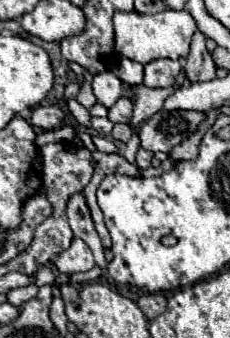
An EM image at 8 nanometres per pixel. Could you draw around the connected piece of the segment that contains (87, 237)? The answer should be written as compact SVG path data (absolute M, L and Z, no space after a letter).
M80 191L74 193L68 199L68 203L66 203L66 217L68 217L68 223L70 223L72 231L74 231L74 237L82 239L92 249L96 265L100 269L106 269L108 263L104 259L104 247L102 247L100 237L98 237L98 233L94 229L94 221L90 217L90 209L86 205L86 199L84 199L84 195Z

